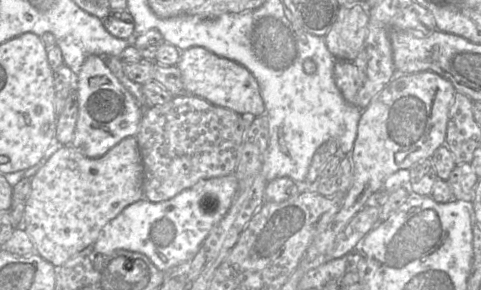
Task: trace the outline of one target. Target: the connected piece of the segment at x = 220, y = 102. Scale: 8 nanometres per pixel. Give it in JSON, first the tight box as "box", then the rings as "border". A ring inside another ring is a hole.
{"box":[176,47,265,118],"border":[[[191,47],[181,52],[176,66],[181,71],[187,95],[201,97],[213,105],[230,109],[244,118],[265,115],[265,105],[258,82],[253,74],[239,63],[220,57],[204,47]]]}

